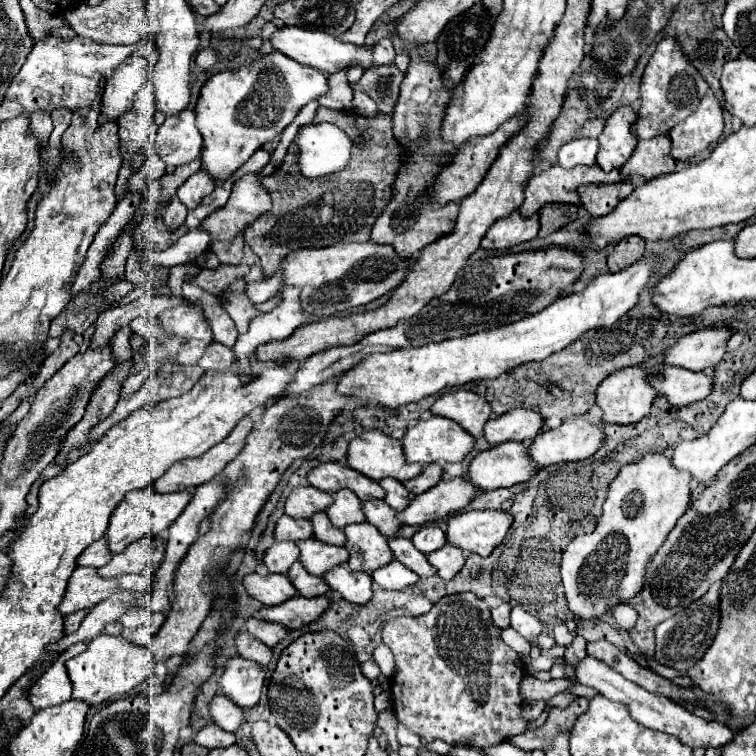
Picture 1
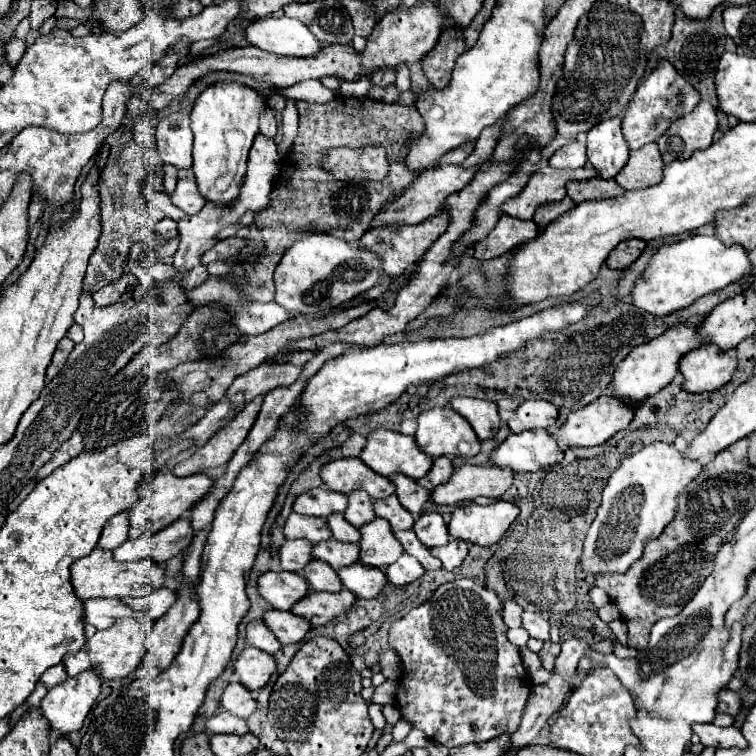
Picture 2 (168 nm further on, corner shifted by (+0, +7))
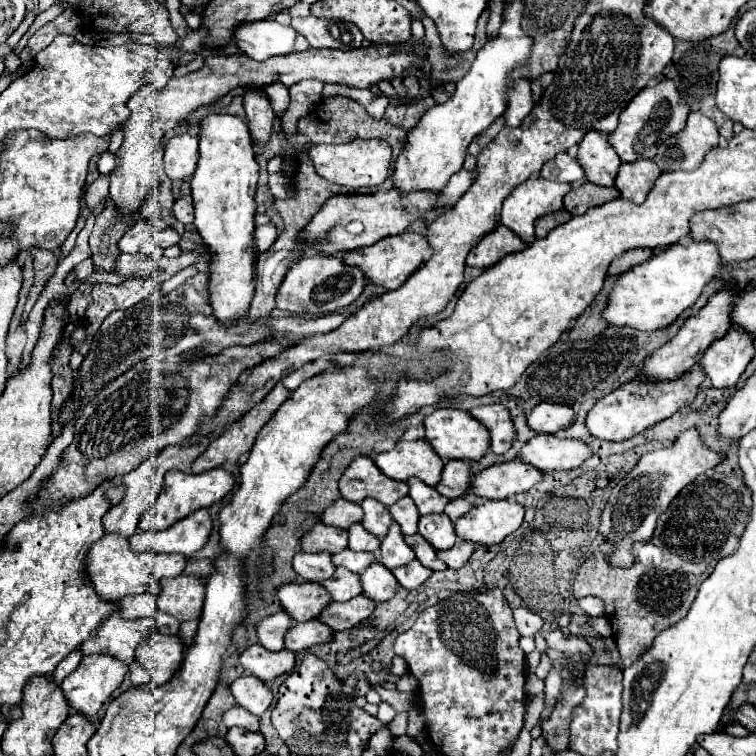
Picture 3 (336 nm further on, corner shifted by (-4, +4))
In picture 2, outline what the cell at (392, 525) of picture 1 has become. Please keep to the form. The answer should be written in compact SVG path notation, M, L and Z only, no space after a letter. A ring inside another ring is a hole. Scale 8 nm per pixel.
M390 495L386 499L378 499L374 501L374 511L378 517L386 519L394 531L404 531L404 529L412 529L414 525L414 517L400 505L396 495Z

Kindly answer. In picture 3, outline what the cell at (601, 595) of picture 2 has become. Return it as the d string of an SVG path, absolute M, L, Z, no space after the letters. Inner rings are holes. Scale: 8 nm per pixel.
M586 596L578 600L580 608L588 614L588 616L604 616L604 602L596 596Z

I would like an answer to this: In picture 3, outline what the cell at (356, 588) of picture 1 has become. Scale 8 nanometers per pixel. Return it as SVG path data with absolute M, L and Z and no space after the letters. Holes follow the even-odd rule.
M380 562L370 564L360 574L360 584L362 584L362 594L374 602L390 600L398 588L398 582L392 576L392 572L388 568L384 568Z

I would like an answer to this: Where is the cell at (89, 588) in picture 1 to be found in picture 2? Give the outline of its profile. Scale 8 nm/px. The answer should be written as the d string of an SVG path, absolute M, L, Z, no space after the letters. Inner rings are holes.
M94 549L90 555L78 559L70 567L72 571L72 585L76 589L76 595L86 601L94 597L142 597L148 595L152 589L160 589L164 581L164 569L160 569L160 563L146 557L144 561L134 563L120 563L114 561L112 551L106 549Z

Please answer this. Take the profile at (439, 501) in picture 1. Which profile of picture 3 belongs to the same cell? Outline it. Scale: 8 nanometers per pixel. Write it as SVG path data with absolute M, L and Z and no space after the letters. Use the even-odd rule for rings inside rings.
M516 458L510 462L484 468L482 472L476 472L472 476L470 490L476 496L488 498L488 500L504 500L518 492L530 490L540 478L542 478L542 472L536 472L536 468Z

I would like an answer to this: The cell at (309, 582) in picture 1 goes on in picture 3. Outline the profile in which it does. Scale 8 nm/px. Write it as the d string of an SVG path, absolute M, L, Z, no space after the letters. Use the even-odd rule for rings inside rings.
M336 568L334 578L324 580L322 586L330 592L332 600L336 600L336 602L346 602L346 600L362 594L358 576L354 572L348 572L346 568Z

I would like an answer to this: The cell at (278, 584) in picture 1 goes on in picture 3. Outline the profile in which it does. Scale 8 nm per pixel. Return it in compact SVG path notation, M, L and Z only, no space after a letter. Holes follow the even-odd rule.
M300 580L278 586L276 600L286 610L286 614L296 622L316 618L324 610L324 606L330 604L330 596L322 584Z

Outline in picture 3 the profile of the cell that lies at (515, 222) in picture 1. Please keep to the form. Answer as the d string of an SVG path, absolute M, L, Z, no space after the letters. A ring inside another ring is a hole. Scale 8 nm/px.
M500 224L494 232L490 232L488 236L484 236L472 248L472 252L466 258L466 264L474 266L474 268L490 268L500 258L504 258L506 254L518 252L524 246L526 246L524 240L516 232L512 232L510 228L506 228L504 224Z

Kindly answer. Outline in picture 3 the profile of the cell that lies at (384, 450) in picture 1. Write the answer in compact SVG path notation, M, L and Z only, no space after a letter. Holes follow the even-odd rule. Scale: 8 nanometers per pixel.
M398 440L398 444L376 456L376 466L392 480L408 480L408 478L420 478L428 486L436 486L440 480L440 472L444 468L444 462L436 452L432 452L432 446L424 440Z

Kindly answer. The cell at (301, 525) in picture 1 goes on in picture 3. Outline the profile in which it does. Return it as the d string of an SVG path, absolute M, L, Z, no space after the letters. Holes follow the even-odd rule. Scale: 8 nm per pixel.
M314 524L300 540L304 552L330 552L336 554L348 546L348 532L334 526Z

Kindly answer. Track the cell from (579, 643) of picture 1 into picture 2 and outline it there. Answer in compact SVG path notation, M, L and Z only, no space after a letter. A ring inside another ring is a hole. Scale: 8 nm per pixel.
M552 675L544 685L536 685L532 689L532 697L528 699L518 729L510 735L510 751L530 745L548 723L548 719L562 707L568 693L570 679L562 679L558 675Z

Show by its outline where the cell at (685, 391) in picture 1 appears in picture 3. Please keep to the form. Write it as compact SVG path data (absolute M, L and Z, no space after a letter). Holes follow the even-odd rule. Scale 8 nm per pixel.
M730 328L724 338L710 344L698 366L704 370L712 388L730 388L738 382L752 356L752 336L740 332L740 328Z

